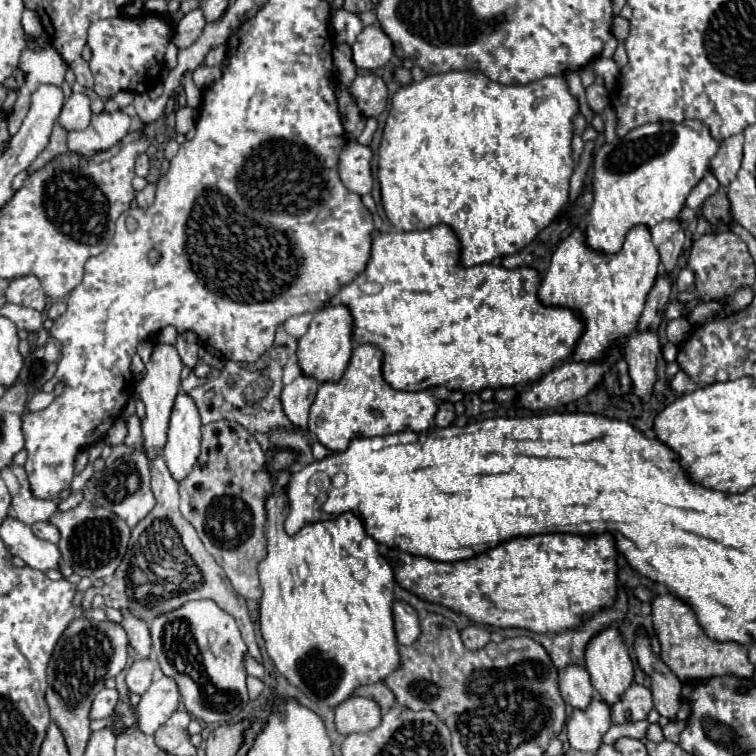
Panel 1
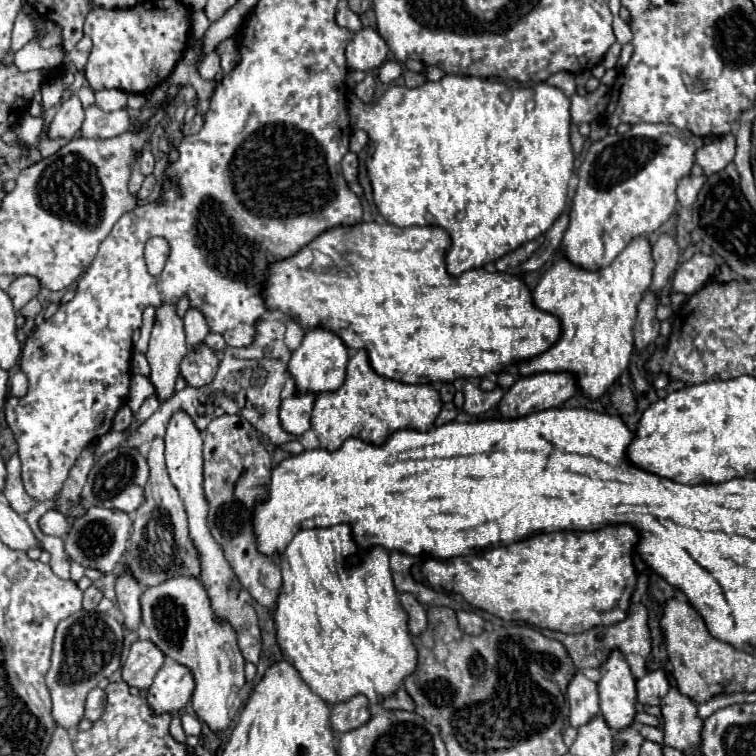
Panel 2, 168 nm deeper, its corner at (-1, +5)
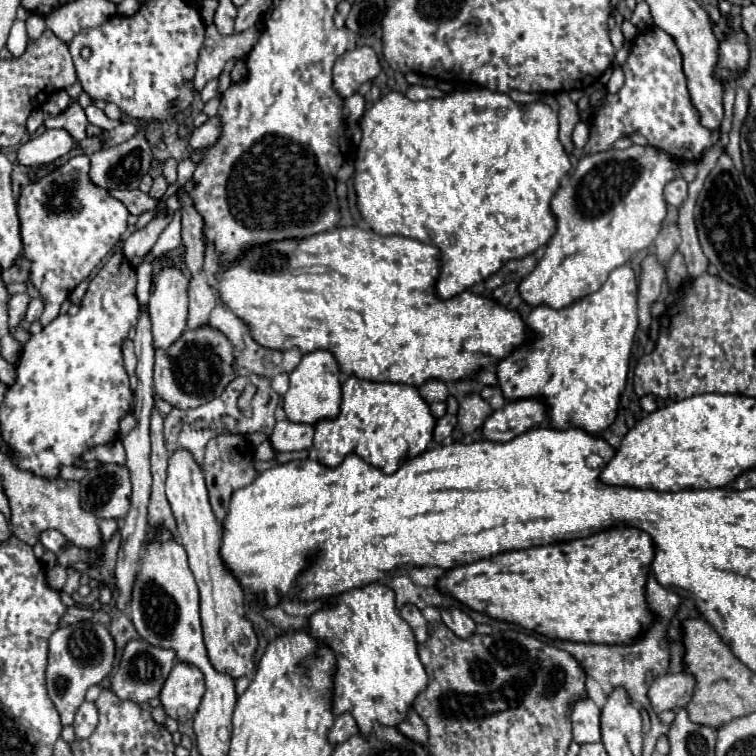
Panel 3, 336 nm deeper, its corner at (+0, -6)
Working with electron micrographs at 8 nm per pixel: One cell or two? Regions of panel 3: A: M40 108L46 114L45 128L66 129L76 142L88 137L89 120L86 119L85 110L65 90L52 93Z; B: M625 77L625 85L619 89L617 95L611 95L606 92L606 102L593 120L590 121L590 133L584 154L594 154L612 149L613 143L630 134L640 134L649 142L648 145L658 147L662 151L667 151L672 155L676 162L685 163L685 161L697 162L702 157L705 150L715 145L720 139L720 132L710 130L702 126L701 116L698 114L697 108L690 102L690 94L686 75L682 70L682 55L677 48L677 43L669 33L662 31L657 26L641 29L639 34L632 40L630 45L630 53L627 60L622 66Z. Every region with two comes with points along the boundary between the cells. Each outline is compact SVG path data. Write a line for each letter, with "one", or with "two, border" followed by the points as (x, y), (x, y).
A: two, border (73, 101), (59, 113), (46, 115)
B: one

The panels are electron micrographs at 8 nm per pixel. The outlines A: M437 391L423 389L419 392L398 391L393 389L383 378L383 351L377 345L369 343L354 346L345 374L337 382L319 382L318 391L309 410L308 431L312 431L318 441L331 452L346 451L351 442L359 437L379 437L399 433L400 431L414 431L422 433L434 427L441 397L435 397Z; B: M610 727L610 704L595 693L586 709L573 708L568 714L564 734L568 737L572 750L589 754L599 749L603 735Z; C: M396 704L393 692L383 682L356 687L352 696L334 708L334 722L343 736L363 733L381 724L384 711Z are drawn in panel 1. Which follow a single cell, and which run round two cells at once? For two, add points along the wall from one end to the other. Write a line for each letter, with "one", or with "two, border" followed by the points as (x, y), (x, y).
A: one
B: one
C: two, border (351, 696), (367, 696), (383, 712)

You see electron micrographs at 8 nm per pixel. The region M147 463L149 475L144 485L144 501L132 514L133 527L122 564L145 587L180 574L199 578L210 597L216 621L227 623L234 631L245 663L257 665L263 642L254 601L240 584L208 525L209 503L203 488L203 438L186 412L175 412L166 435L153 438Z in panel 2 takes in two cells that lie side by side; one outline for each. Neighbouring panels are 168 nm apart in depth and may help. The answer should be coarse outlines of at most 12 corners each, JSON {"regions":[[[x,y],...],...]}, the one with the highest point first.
{"regions":[[[186,412],[167,426],[165,463],[187,514],[211,611],[261,657],[249,592],[208,525],[203,438]],[[153,438],[122,564],[145,587],[199,578],[186,509]]]}

